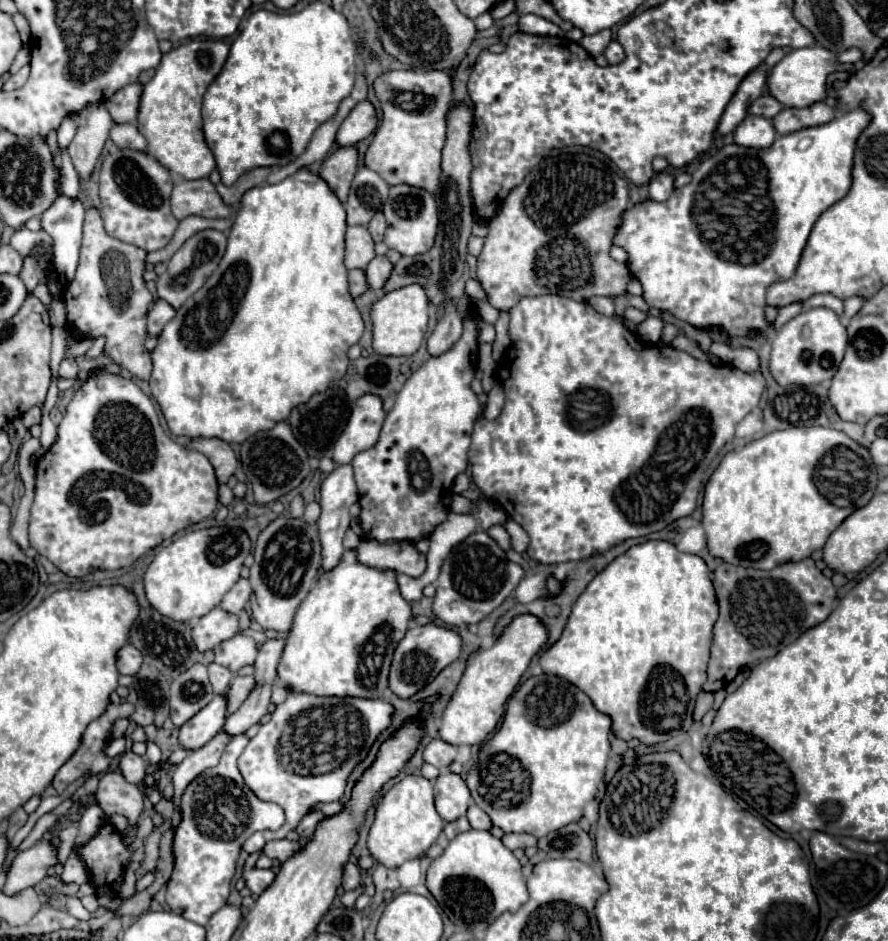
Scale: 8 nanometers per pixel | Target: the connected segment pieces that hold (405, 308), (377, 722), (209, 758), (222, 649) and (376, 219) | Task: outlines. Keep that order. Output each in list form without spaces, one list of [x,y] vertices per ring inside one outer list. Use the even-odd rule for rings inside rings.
[[[406,285],[402,289],[394,289],[384,293],[378,301],[372,303],[372,349],[378,355],[394,355],[394,357],[410,357],[418,351],[424,341],[428,329],[428,297],[420,285]]]
[[[290,693],[288,699],[276,705],[276,711],[270,715],[270,721],[260,725],[260,731],[250,739],[248,747],[238,757],[238,769],[244,777],[244,783],[254,791],[262,801],[278,803],[286,813],[286,823],[278,831],[258,831],[244,841],[246,853],[256,853],[264,843],[272,839],[284,839],[288,831],[294,831],[300,819],[310,811],[318,801],[338,801],[344,793],[346,779],[354,765],[362,761],[376,741],[376,737],[390,725],[392,705],[384,699],[356,699],[356,697],[314,697],[308,693]]]
[[[220,731],[214,739],[210,739],[204,747],[196,749],[196,751],[190,751],[188,757],[176,765],[176,771],[172,775],[172,785],[174,785],[174,795],[176,799],[184,793],[184,789],[188,787],[188,783],[198,777],[204,769],[208,767],[214,767],[218,761],[220,761],[220,755],[222,755],[222,749],[226,749],[228,741],[232,737],[224,731]]]
[[[238,633],[234,639],[224,641],[222,645],[218,645],[214,649],[214,653],[216,653],[214,661],[218,665],[222,665],[222,667],[226,667],[226,669],[236,673],[240,667],[254,663],[258,647],[256,647],[252,637],[246,637],[242,633]]]
[[[376,213],[376,215],[372,217],[372,221],[368,223],[368,231],[370,231],[370,235],[372,235],[372,239],[374,239],[376,243],[382,241],[384,231],[386,231],[386,219],[384,219],[382,213]]]

